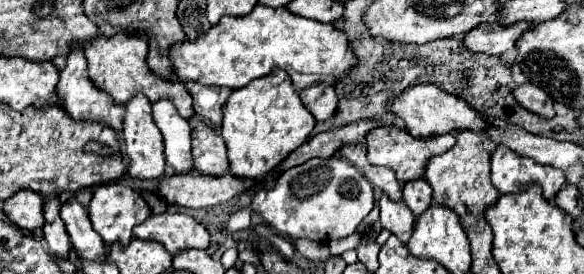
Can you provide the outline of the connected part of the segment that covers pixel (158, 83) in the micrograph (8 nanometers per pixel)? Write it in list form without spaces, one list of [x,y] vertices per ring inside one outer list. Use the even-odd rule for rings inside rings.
[[[117,34],[113,38],[95,38],[93,42],[75,42],[75,46],[81,46],[87,54],[89,60],[89,76],[93,78],[95,86],[109,94],[113,98],[115,104],[127,104],[129,98],[133,98],[135,94],[145,94],[149,98],[151,104],[159,102],[159,100],[169,100],[173,102],[173,106],[179,110],[179,114],[185,120],[193,118],[193,108],[191,108],[191,94],[187,92],[187,84],[181,84],[179,80],[165,80],[157,74],[153,74],[147,64],[145,64],[145,56],[147,56],[147,38],[145,34]]]

